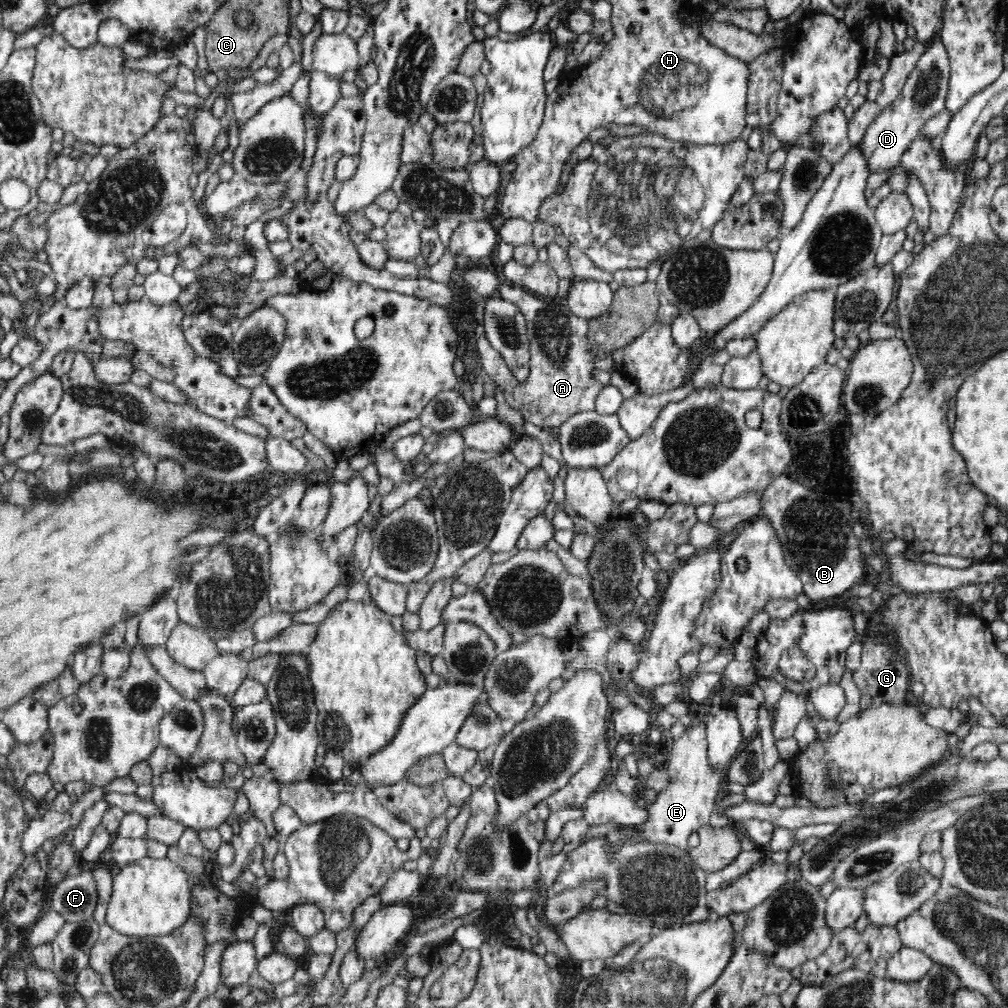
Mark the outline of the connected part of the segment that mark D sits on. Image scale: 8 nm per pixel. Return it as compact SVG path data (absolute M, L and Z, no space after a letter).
M934 40L916 62L900 96L881 110L874 122L868 126L862 140L854 144L857 150L861 150L861 156L868 166L870 174L878 173L879 175L901 168L904 153L908 152L912 141L919 136L922 126L932 116L936 116L938 112L946 109L945 102L948 100L948 92L950 92L950 76L951 69L947 51L939 40Z

